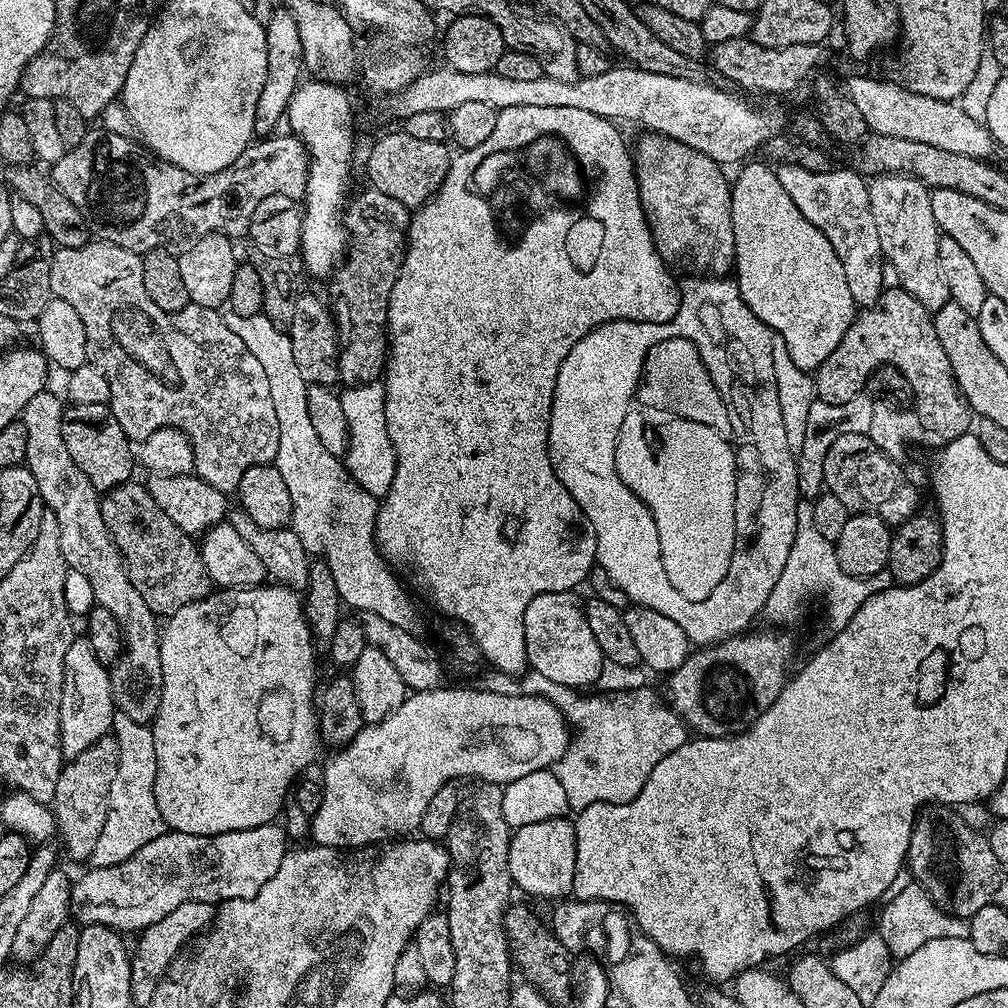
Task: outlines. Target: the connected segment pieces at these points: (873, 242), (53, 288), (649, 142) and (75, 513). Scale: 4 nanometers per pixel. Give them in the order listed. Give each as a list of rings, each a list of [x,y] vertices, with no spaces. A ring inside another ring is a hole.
[[[781,164],[776,168],[776,173],[778,182],[782,182],[786,194],[790,194],[794,206],[802,210],[802,218],[806,218],[806,222],[814,222],[814,226],[818,226],[818,230],[826,234],[830,246],[834,246],[842,262],[842,270],[846,270],[846,286],[850,286],[854,302],[861,309],[870,307],[886,287],[886,261],[878,242],[874,214],[870,214],[870,198],[865,177],[848,166],[833,167],[826,174],[810,174],[810,170],[802,166]]]
[[[103,238],[89,239],[87,244],[77,248],[57,247],[55,251],[56,253],[51,253],[49,262],[49,290],[55,299],[70,302],[70,306],[74,306],[74,310],[78,310],[78,318],[82,318],[82,326],[86,326],[88,363],[94,365],[98,370],[102,370],[102,374],[106,374],[106,378],[110,382],[108,404],[114,418],[118,418],[118,426],[122,426],[125,436],[129,441],[139,442],[145,440],[150,434],[154,434],[154,430],[176,428],[179,432],[184,432],[186,438],[192,443],[195,474],[190,476],[153,475],[152,481],[147,481],[146,484],[148,493],[152,495],[154,502],[158,502],[162,514],[166,514],[166,518],[170,518],[170,522],[174,522],[174,526],[178,526],[183,532],[189,534],[207,532],[215,524],[221,523],[230,511],[227,498],[220,492],[235,493],[236,487],[242,480],[242,474],[246,474],[246,470],[250,470],[250,466],[271,464],[278,454],[278,416],[274,414],[274,398],[270,398],[270,381],[266,379],[266,370],[262,370],[262,362],[258,362],[258,358],[254,354],[250,354],[246,342],[242,342],[242,338],[238,338],[238,334],[234,334],[234,330],[230,330],[230,326],[217,309],[203,308],[191,302],[177,312],[164,312],[159,309],[146,292],[145,283],[142,280],[143,262],[137,253]]]
[[[644,134],[634,144],[634,167],[636,169],[636,185],[640,188],[640,205],[652,230],[658,254],[665,264],[685,268],[696,274],[711,274],[716,278],[724,278],[733,271],[736,262],[734,248],[734,226],[730,206],[732,205],[732,186],[729,177],[724,177],[725,169],[715,164],[706,154],[686,146],[669,136]]]
[[[45,390],[34,394],[34,398],[26,402],[22,413],[22,422],[26,426],[24,464],[30,474],[34,474],[40,497],[58,522],[64,561],[71,571],[86,574],[90,581],[90,590],[94,590],[96,604],[102,608],[111,608],[122,625],[122,651],[110,668],[115,711],[126,714],[126,718],[134,718],[134,722],[151,725],[160,705],[161,629],[158,624],[156,628],[157,617],[140,599],[128,600],[127,591],[112,593],[112,588],[131,589],[132,583],[124,569],[124,560],[112,541],[112,535],[106,530],[106,522],[102,522],[100,496],[96,487],[90,482],[90,478],[86,478],[86,474],[82,474],[82,470],[78,470],[74,458],[70,458],[70,450],[66,450],[62,434],[66,404],[61,400],[51,390]]]

